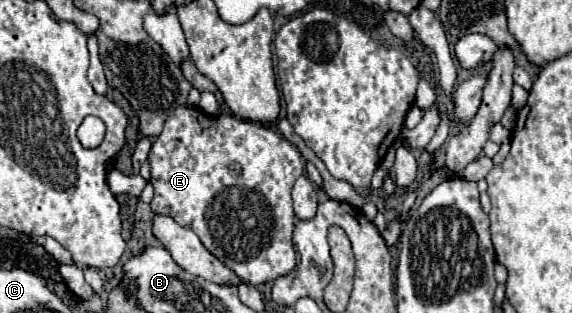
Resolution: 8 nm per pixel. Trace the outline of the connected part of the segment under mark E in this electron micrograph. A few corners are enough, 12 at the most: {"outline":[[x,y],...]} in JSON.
{"outline":[[178,106],[148,154],[172,216],[252,286],[296,266],[280,132]]}

